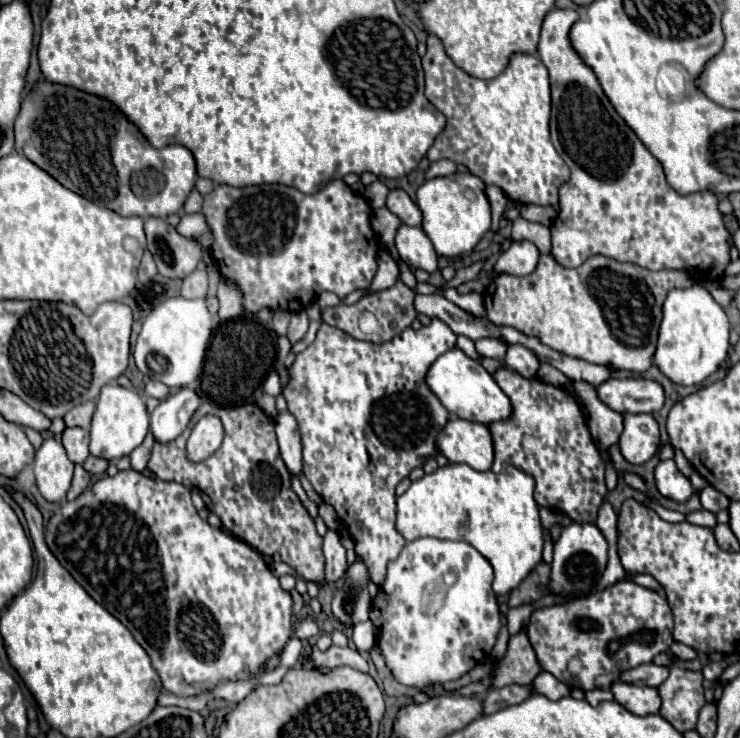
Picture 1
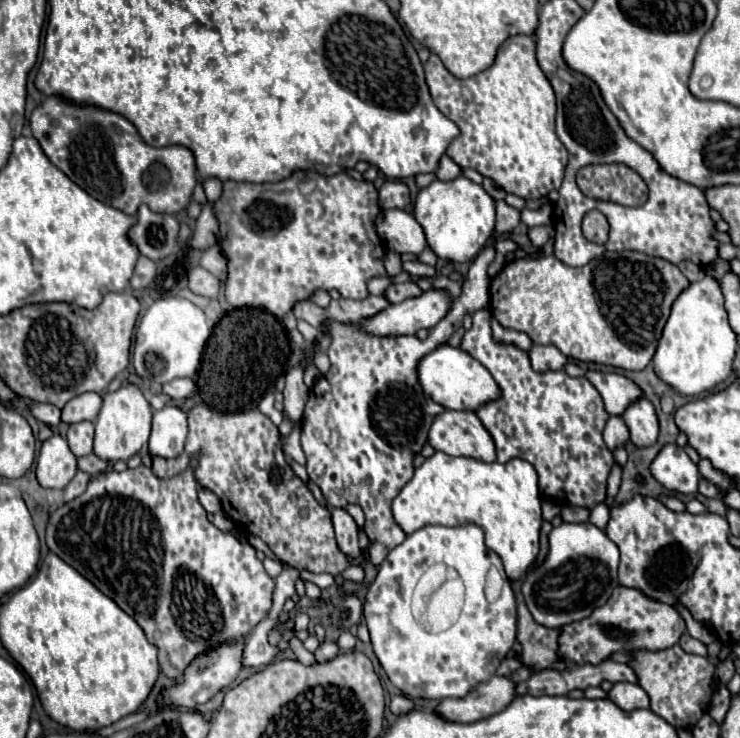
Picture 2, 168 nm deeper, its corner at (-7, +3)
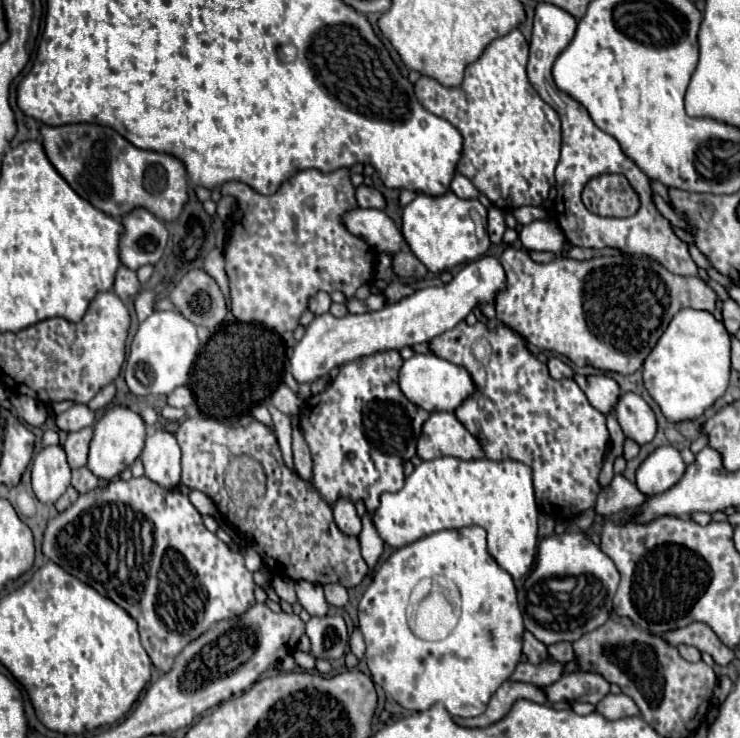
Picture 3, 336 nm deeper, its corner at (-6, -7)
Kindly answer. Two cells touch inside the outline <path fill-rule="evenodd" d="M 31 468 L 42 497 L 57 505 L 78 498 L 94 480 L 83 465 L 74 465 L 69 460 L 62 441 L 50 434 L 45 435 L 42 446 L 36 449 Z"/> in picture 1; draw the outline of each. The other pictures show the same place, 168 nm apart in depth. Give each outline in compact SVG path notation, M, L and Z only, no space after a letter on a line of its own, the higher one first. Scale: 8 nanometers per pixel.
M47 434L42 446L36 449L31 465L36 487L42 497L50 503L60 504L66 500L74 476L74 464L69 460L62 441Z
M74 465L74 476L71 484L71 489L67 493L66 500L72 501L72 499L78 498L82 492L89 489L91 483L93 483L94 476L89 474L83 465Z

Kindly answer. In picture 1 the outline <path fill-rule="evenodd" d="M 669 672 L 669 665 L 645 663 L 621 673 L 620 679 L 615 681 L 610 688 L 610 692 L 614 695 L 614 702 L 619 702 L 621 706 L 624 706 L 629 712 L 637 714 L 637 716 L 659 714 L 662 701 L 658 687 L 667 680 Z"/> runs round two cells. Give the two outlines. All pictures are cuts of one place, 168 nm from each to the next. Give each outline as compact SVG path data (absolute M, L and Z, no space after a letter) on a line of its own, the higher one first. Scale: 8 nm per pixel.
M655 663L639 664L621 673L620 680L636 686L652 686L658 688L663 681L669 677L669 665L658 665Z
M619 679L611 685L610 692L614 695L614 702L619 702L637 716L659 714L661 709L662 701L658 688L636 686Z

